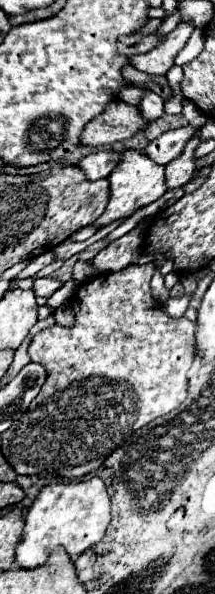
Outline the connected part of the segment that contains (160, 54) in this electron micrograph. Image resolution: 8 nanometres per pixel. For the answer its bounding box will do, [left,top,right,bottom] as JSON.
[129,23,193,77]

